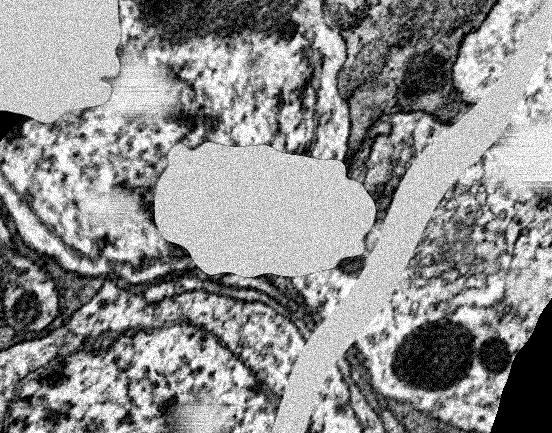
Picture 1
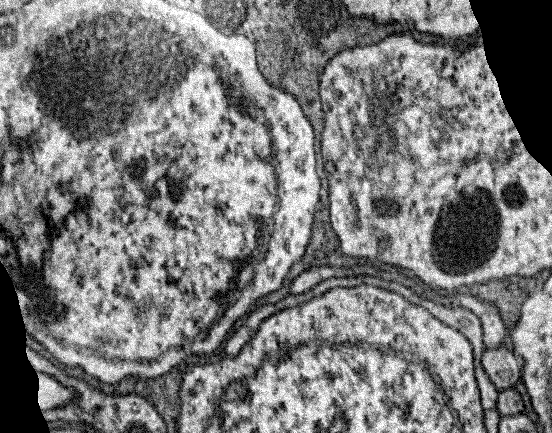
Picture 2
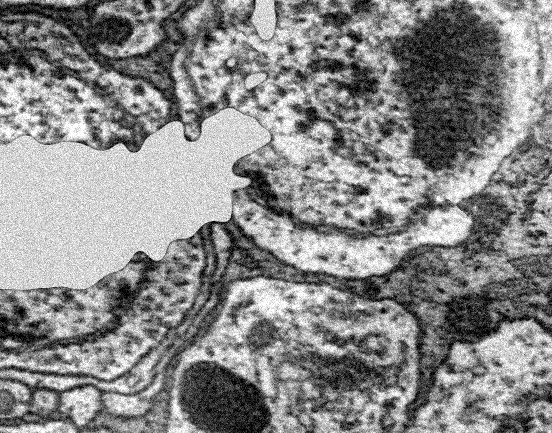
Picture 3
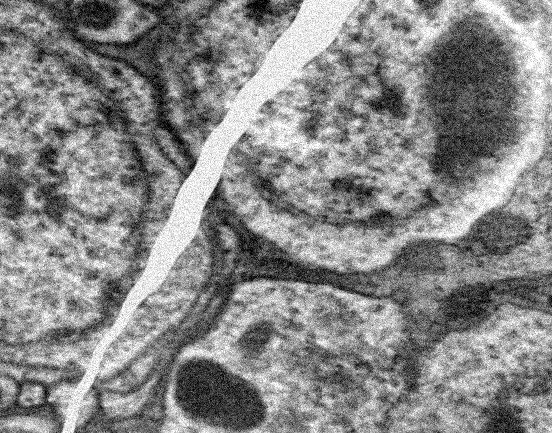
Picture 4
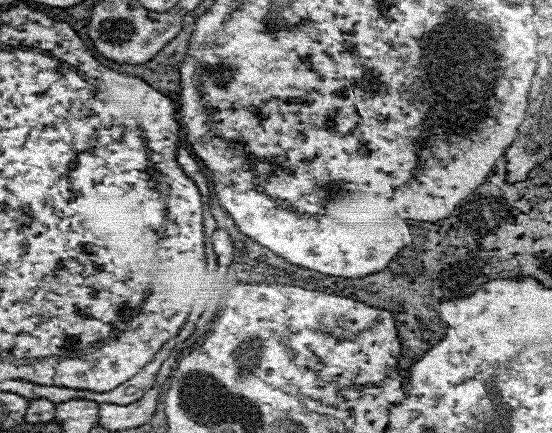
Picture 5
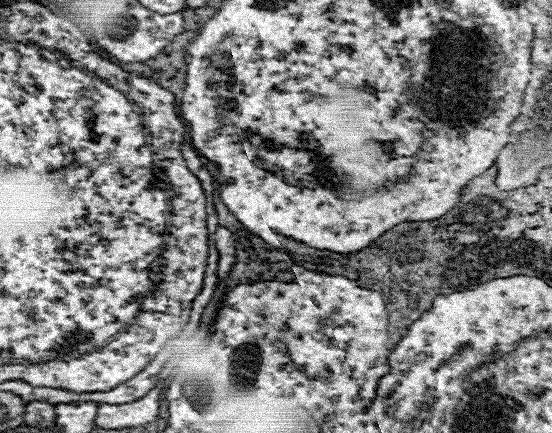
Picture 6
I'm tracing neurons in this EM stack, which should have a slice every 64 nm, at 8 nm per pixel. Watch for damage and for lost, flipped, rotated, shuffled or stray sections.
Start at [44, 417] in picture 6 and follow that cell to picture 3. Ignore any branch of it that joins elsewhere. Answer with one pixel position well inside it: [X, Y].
[44, 402]

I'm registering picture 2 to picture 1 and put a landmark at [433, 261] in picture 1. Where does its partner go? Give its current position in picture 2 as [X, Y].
[412, 157]

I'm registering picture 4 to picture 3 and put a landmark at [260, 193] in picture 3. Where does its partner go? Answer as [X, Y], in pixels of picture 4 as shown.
[261, 193]

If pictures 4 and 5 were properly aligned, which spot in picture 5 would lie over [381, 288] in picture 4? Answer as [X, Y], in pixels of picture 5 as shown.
[377, 295]

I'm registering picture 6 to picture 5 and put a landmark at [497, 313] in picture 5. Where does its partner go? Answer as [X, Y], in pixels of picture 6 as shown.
[497, 315]

